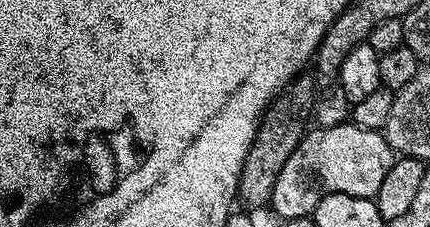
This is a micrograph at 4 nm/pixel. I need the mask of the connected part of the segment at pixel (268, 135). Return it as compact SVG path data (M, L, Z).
M299 75L270 102L266 113L258 124L256 139L252 139L252 147L248 147L248 155L244 159L244 167L238 180L237 200L242 201L247 210L266 209L272 197L272 187L276 185L276 175L280 175L280 167L292 155L292 151L302 142L302 136L308 132L316 102L316 81L313 76Z

